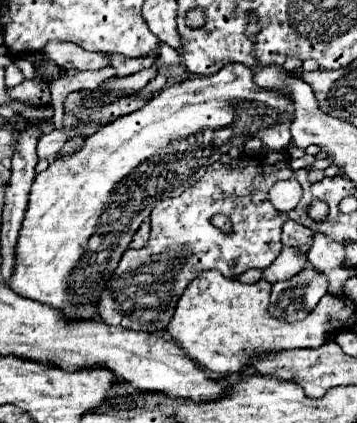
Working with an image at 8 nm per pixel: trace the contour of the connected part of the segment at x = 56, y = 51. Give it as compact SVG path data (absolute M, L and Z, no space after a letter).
M57 41L47 43L43 53L51 61L55 61L61 69L67 69L67 71L71 71L71 69L97 71L97 69L103 69L109 65L109 55L103 55L101 51L89 53L89 51L85 51L73 43L57 43Z

